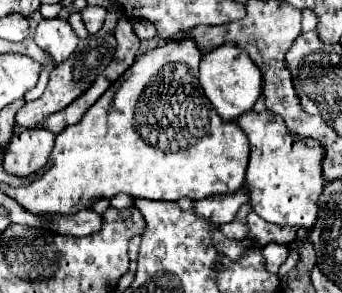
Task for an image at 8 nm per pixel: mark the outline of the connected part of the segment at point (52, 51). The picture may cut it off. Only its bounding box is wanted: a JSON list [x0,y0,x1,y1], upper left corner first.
[35,19,77,65]

